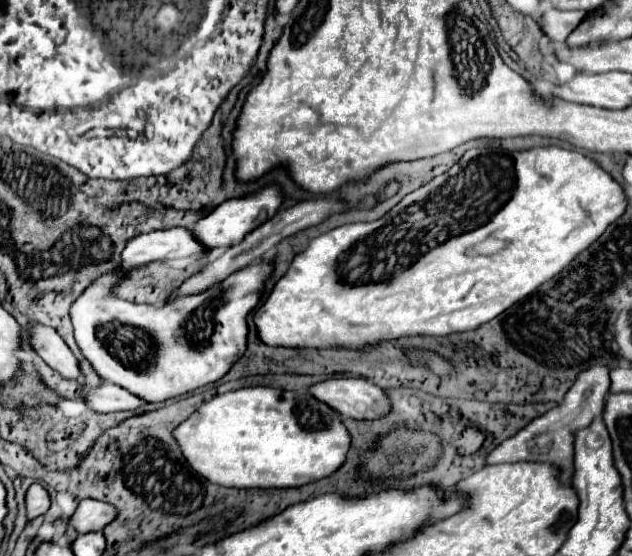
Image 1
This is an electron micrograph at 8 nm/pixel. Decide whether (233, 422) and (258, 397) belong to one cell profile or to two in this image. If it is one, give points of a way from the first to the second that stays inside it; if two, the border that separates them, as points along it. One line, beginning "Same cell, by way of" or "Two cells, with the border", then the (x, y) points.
Same cell, by way of (247, 409)

